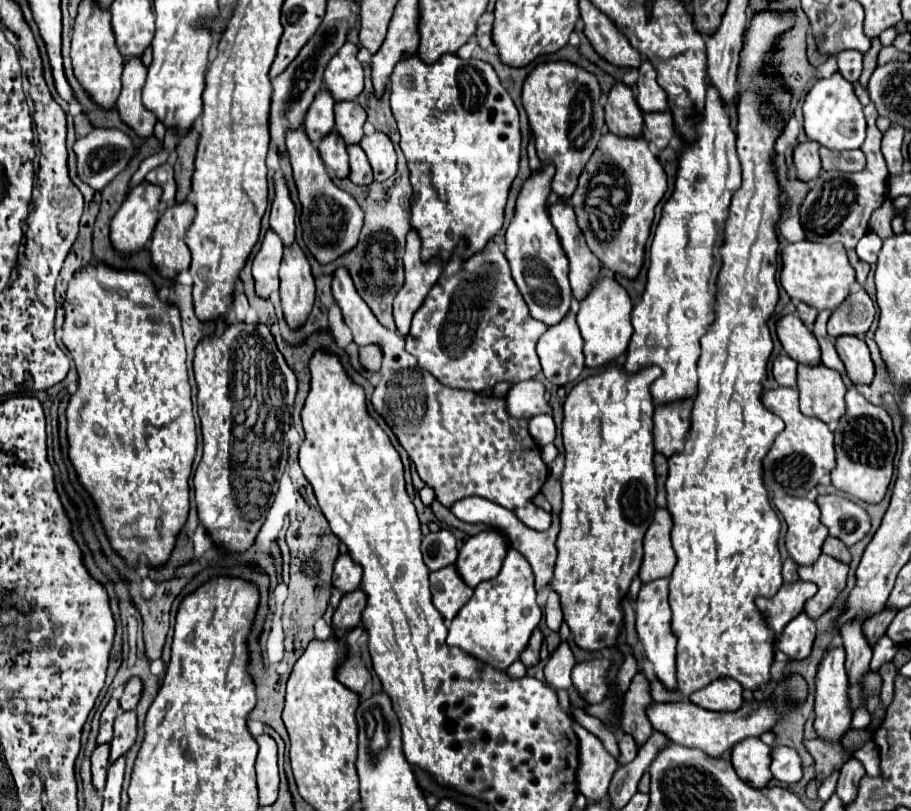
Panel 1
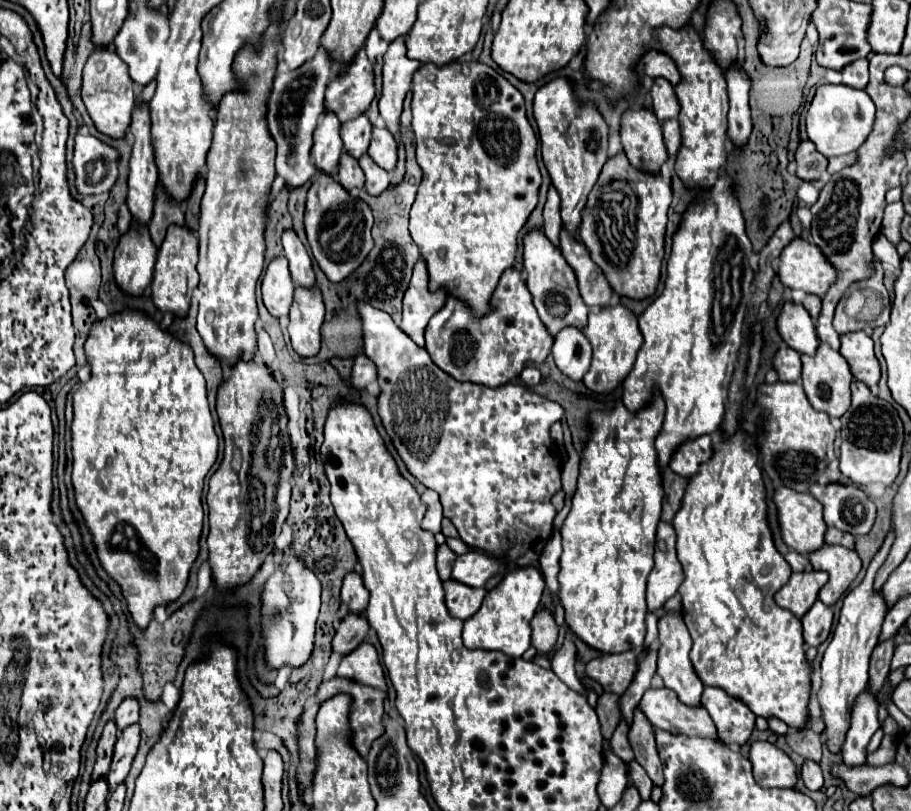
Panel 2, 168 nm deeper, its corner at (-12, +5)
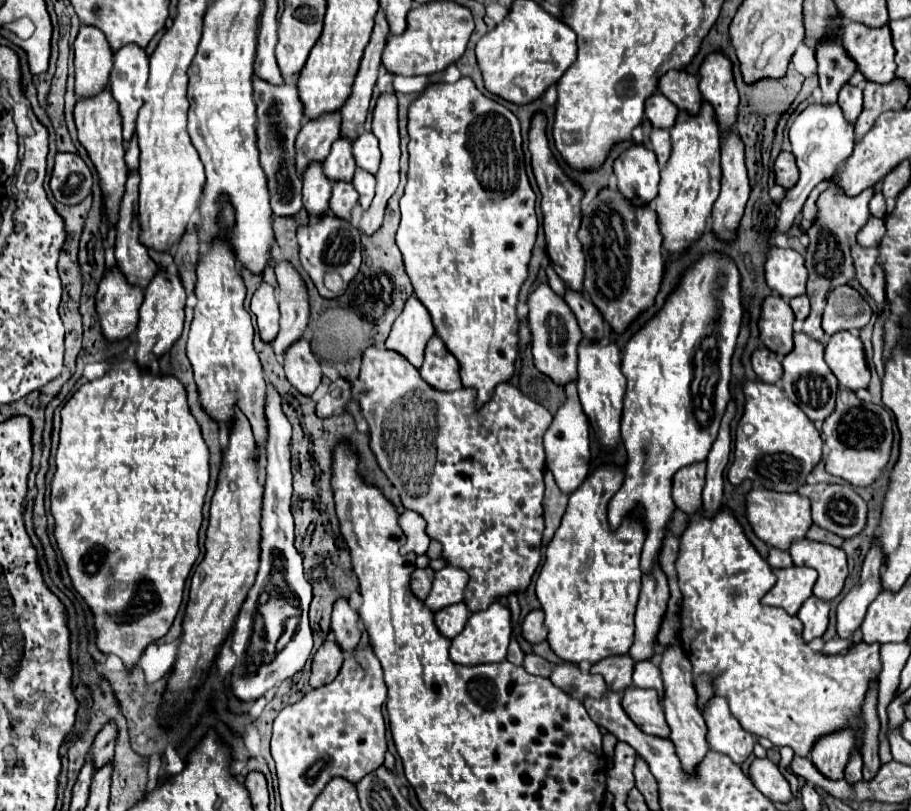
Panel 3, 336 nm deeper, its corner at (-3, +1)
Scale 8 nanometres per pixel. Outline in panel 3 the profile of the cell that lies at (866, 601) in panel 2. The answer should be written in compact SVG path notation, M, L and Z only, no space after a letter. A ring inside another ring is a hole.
M831 733L831 737L823 737L819 745L811 751L811 763L819 769L827 779L839 781L843 779L845 765L853 751L851 733Z

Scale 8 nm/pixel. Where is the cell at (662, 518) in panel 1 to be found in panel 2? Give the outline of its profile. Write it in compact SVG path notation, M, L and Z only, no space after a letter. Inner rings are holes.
M660 521L656 533L656 553L654 553L654 569L648 577L648 609L660 609L682 585L684 569L676 557L676 531L672 523Z

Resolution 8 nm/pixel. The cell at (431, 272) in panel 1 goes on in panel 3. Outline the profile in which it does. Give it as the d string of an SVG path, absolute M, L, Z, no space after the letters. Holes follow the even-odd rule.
M413 295L409 297L403 313L393 323L393 329L385 341L385 347L389 351L397 351L413 367L421 369L425 345L433 335L435 331L431 325L431 317L423 309L423 305L419 305L419 299Z

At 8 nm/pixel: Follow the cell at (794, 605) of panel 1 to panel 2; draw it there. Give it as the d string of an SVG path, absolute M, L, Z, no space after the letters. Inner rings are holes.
M810 571L810 573L792 573L790 581L774 595L776 603L796 617L802 617L818 599L818 591L826 585L828 573Z

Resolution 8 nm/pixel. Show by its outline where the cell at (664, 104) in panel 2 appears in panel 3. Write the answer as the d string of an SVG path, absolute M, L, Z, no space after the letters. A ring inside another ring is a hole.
M655 93L647 99L645 105L645 117L657 127L657 129L671 129L677 121L679 109L661 93Z

